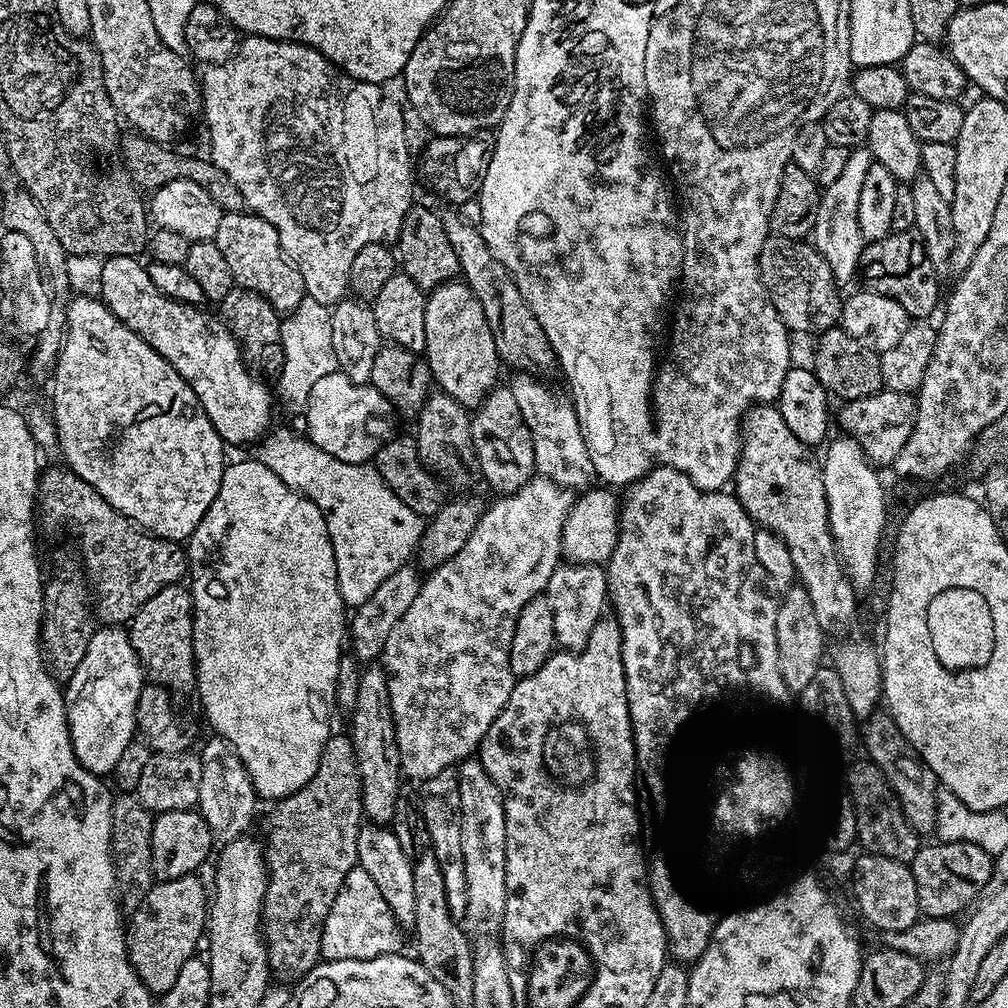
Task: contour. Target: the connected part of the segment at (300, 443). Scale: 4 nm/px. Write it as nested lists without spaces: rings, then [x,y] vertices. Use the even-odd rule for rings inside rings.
[[[273,427],[254,448],[254,458],[270,466],[290,490],[302,494],[326,518],[326,530],[334,546],[338,590],[345,609],[355,610],[394,574],[413,559],[424,533],[425,517],[418,515],[376,472],[371,463],[351,464],[318,450],[307,435]]]

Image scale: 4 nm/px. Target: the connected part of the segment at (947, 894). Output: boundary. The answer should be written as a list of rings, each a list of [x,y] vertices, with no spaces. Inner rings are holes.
[[[970,842],[925,843],[910,865],[914,886],[918,886],[918,906],[925,917],[934,920],[956,915],[994,880],[994,858],[982,846]]]

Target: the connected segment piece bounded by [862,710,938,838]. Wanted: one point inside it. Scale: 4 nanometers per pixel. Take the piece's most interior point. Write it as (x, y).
(913, 782)

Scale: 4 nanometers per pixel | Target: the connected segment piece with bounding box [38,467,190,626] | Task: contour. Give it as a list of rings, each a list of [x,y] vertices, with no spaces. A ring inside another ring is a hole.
[[[52,468],[49,472],[47,469],[38,481],[39,515],[44,515],[46,527],[65,528],[76,539],[76,544],[80,547],[78,556],[81,561],[86,562],[86,575],[94,593],[95,615],[108,626],[127,625],[136,615],[136,611],[147,600],[154,598],[154,594],[158,594],[158,590],[171,584],[179,584],[189,575],[185,545],[174,540],[164,540],[161,536],[141,530],[118,510],[114,510],[114,506],[110,506],[110,502],[106,502],[106,498],[102,498],[102,494],[94,490],[94,486],[87,484],[75,472],[61,468]]]

